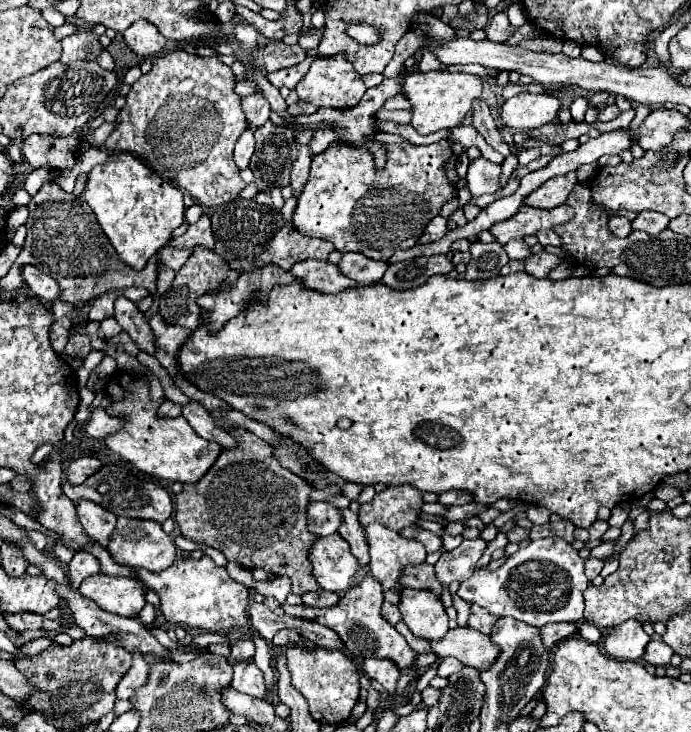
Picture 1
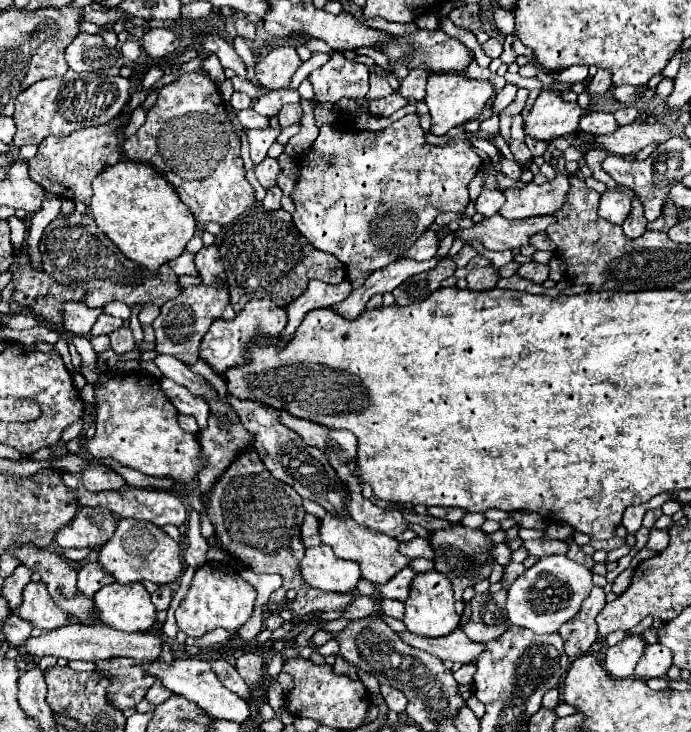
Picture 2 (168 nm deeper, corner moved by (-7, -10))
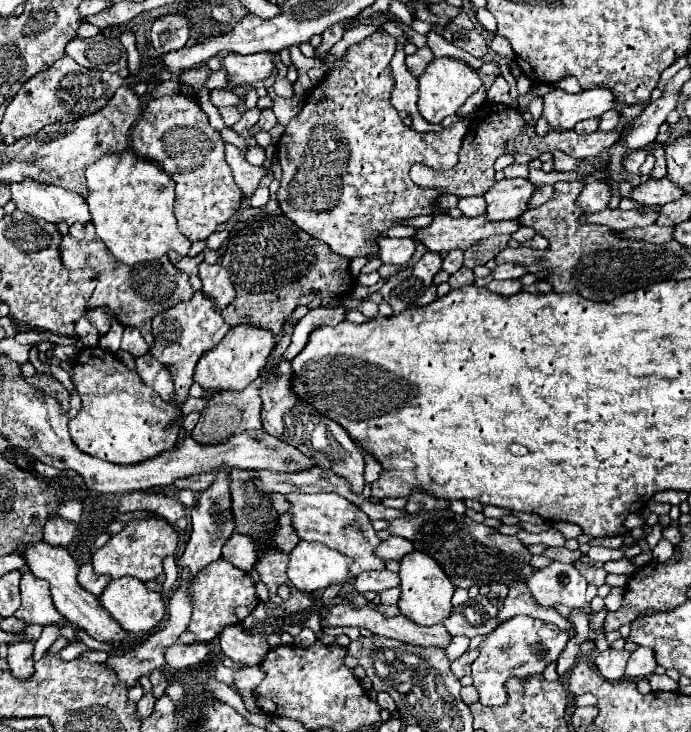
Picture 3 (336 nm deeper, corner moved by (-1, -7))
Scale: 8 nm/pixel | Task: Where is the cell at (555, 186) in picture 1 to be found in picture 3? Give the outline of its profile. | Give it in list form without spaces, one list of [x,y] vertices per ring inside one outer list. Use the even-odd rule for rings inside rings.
[[[502,179],[498,181],[484,199],[488,203],[486,217],[490,221],[518,219],[530,205],[536,187],[528,179]]]

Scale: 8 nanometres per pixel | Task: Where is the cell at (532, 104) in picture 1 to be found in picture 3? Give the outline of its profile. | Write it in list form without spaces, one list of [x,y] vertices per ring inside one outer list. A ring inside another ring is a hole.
[[[552,89],[542,99],[542,117],[548,121],[550,129],[574,129],[578,121],[600,117],[614,107],[614,95],[610,89],[588,89],[576,95]]]

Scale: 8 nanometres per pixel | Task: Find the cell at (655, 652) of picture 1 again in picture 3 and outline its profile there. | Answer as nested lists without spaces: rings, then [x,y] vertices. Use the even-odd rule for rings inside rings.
[[[638,647],[626,665],[626,677],[628,679],[640,679],[640,677],[650,677],[654,669],[658,667],[654,659],[654,651],[650,647]]]

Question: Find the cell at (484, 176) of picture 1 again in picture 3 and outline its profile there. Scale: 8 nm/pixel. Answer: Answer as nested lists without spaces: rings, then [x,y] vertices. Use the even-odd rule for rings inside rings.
[[[466,197],[466,199],[460,199],[458,209],[468,217],[484,215],[486,213],[486,201],[484,201],[484,197]]]

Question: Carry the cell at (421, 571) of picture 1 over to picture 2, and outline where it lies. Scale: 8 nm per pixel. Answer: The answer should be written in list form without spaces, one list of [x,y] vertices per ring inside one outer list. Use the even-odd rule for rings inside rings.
[[[404,568],[402,572],[398,572],[398,576],[392,576],[386,584],[378,584],[376,590],[382,594],[382,598],[392,598],[392,600],[404,602],[408,598],[410,582],[414,580],[414,576],[416,576],[416,572],[412,568]]]

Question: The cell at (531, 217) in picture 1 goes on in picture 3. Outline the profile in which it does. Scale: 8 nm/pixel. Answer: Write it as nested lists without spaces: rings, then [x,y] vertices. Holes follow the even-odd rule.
[[[434,213],[434,221],[430,227],[418,231],[414,239],[422,241],[430,251],[452,251],[452,249],[470,249],[472,245],[492,237],[518,231],[522,223],[516,221],[488,221],[486,215],[478,217],[460,217],[454,219],[450,215]]]

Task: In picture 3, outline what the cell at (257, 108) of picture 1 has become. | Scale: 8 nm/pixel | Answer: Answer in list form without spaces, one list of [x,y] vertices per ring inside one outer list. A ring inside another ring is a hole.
[[[224,107],[224,109],[220,109],[220,115],[222,115],[222,119],[224,119],[224,123],[228,127],[232,127],[234,123],[238,123],[240,117],[242,117],[240,109],[236,109],[236,107]]]

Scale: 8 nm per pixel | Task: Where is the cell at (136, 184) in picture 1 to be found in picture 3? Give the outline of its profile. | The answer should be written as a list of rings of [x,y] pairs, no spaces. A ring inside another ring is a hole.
[[[130,151],[122,155],[102,157],[86,169],[88,207],[98,237],[126,265],[152,261],[168,251],[186,255],[190,249],[174,217],[174,181],[154,163],[136,157]]]

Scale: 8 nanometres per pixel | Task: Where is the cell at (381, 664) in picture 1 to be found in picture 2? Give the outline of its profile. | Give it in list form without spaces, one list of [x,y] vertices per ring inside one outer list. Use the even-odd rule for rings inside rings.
[[[386,684],[386,686],[380,688],[380,694],[382,694],[388,710],[398,712],[398,714],[402,714],[406,710],[406,698],[404,698],[404,694],[400,690],[396,690],[396,688],[392,688],[392,686]]]

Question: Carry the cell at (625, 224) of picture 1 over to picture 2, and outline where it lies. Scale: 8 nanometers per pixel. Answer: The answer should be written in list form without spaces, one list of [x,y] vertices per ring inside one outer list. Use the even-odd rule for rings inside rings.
[[[638,196],[634,198],[634,206],[632,206],[632,212],[630,216],[624,220],[622,228],[624,228],[624,234],[628,238],[638,238],[646,232],[646,218],[644,218],[644,208],[642,208],[642,202],[638,200]]]

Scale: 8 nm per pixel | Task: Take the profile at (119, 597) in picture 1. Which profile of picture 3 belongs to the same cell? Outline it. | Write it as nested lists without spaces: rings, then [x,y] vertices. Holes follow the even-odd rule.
[[[132,577],[110,581],[98,601],[132,635],[152,631],[164,617],[162,595],[148,591],[142,581]]]

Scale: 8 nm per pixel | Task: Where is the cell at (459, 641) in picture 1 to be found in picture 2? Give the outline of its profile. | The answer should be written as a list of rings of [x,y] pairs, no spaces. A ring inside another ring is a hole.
[[[456,628],[450,634],[440,636],[440,638],[426,638],[426,636],[418,636],[418,634],[412,634],[406,630],[400,634],[400,638],[402,638],[402,642],[406,642],[414,648],[420,648],[428,654],[434,654],[440,660],[452,660],[458,664],[474,662],[484,650],[484,644],[472,642],[460,628]]]

